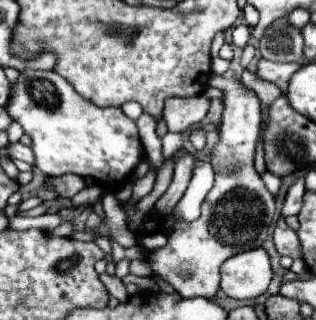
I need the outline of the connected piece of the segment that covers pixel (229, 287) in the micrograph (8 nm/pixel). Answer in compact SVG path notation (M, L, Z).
M253 248L231 256L221 266L221 290L237 300L261 296L273 278L265 248Z

